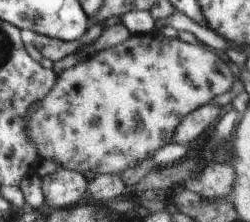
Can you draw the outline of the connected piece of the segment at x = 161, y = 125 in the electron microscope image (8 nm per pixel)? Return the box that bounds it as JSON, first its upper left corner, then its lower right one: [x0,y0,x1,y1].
[26,32,230,174]

